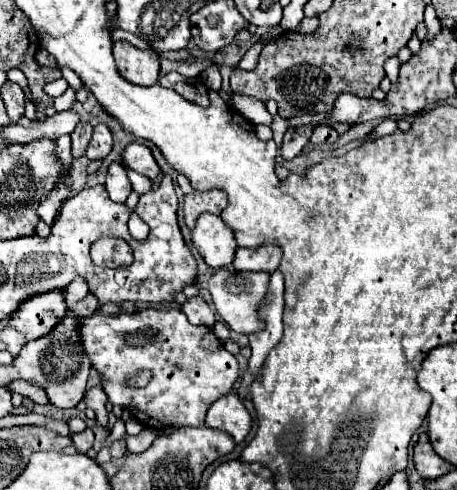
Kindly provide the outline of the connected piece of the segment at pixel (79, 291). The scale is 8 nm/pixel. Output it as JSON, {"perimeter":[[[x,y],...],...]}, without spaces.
{"perimeter":[[[75,278],[67,288],[65,288],[65,302],[67,306],[83,300],[87,294],[89,294],[89,288],[87,288],[87,282],[83,278]]]}

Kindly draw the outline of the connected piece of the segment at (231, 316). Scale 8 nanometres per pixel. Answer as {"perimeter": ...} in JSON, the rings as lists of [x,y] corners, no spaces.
{"perimeter":[[[221,268],[217,270],[211,280],[209,280],[209,292],[213,296],[213,304],[215,304],[215,310],[217,314],[225,320],[225,324],[239,332],[239,334],[255,334],[255,332],[261,332],[265,328],[263,320],[259,318],[259,306],[261,302],[265,300],[267,296],[267,290],[269,290],[269,274],[247,274],[247,272],[237,272],[237,270],[227,270],[227,268]]]}

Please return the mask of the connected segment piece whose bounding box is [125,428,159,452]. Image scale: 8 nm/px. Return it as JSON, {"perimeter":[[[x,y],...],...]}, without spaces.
{"perimeter":[[[145,428],[145,430],[143,430],[141,434],[137,434],[137,436],[125,436],[125,438],[127,438],[127,446],[129,446],[131,452],[143,452],[143,450],[147,450],[147,448],[153,444],[153,440],[155,440],[157,434],[159,434],[157,430]]]}

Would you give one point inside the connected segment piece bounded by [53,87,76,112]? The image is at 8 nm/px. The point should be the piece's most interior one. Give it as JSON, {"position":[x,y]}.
{"position":[64,102]}

